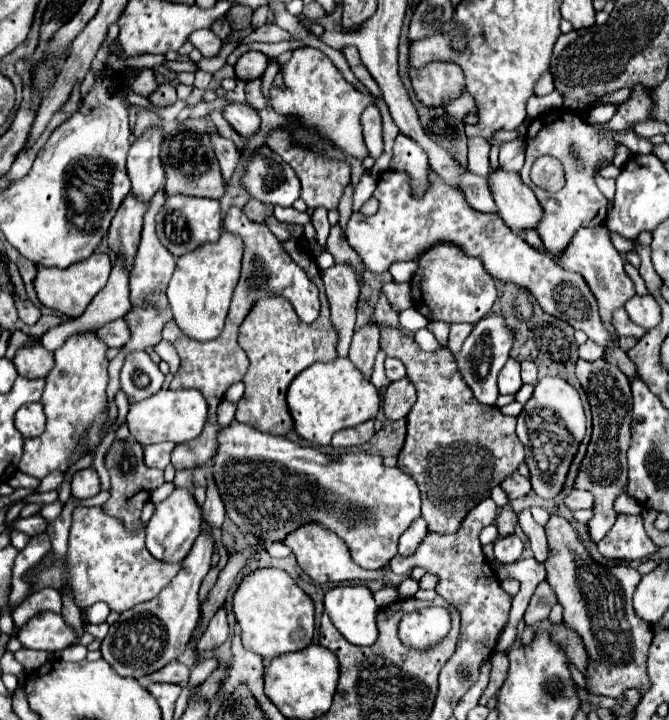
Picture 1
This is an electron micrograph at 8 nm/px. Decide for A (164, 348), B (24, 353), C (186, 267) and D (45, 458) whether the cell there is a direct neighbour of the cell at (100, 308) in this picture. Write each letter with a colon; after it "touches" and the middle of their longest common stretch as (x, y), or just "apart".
A: apart
B: touches (45, 347)
C: apart
D: touches (74, 334)

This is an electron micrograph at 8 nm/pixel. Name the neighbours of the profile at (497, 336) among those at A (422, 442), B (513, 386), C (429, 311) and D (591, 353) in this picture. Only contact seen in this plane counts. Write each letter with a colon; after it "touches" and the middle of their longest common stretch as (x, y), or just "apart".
A: touches (467, 385)
B: touches (498, 373)
C: touches (481, 318)
D: apart

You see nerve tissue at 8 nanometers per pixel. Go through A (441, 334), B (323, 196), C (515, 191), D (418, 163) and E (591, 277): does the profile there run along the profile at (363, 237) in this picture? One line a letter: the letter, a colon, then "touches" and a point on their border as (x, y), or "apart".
A: apart
B: apart
C: touches (507, 224)
D: touches (410, 183)
E: touches (591, 293)

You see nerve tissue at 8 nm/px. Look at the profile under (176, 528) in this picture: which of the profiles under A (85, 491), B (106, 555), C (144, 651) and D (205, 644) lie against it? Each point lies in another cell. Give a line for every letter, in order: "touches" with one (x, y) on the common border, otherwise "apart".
A: apart
B: touches (153, 555)
C: touches (191, 547)
D: apart

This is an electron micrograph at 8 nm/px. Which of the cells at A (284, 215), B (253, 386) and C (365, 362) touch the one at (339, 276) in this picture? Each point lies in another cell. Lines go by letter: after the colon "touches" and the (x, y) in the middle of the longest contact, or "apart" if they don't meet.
A: apart
B: touches (329, 312)
C: touches (350, 343)

